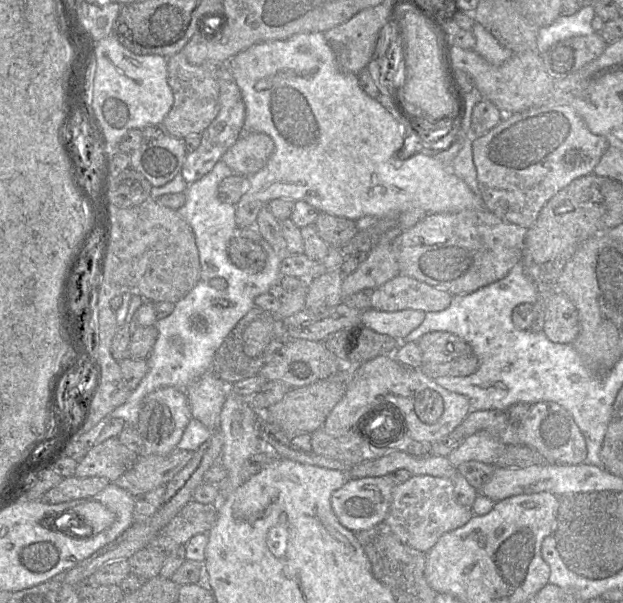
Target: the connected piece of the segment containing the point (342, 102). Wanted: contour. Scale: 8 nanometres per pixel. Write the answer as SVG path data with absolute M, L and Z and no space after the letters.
M300 33L285 40L264 42L253 45L232 57L225 65L231 72L245 105L243 133L263 133L274 143L274 150L266 164L258 172L246 176L250 186L236 204L236 224L239 229L254 227L259 211L273 199L290 199L295 202L305 201L320 212L326 212L351 220L372 215L381 218L398 218L401 214L414 209L423 209L427 214L455 213L467 209L485 209L482 196L476 195L470 187L453 171L452 165L447 165L435 156L413 153L405 159L399 159L405 144L405 133L402 126L374 98L369 97L359 86L358 75L343 71L337 63L335 54L325 39L324 33Z

